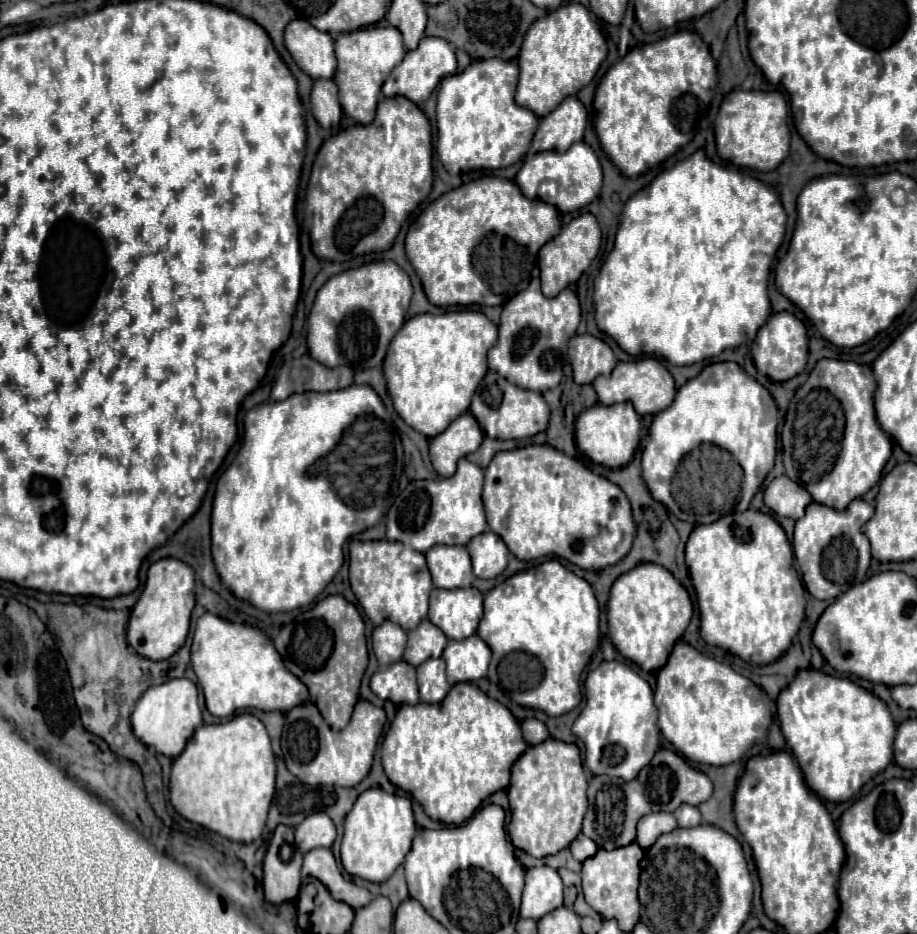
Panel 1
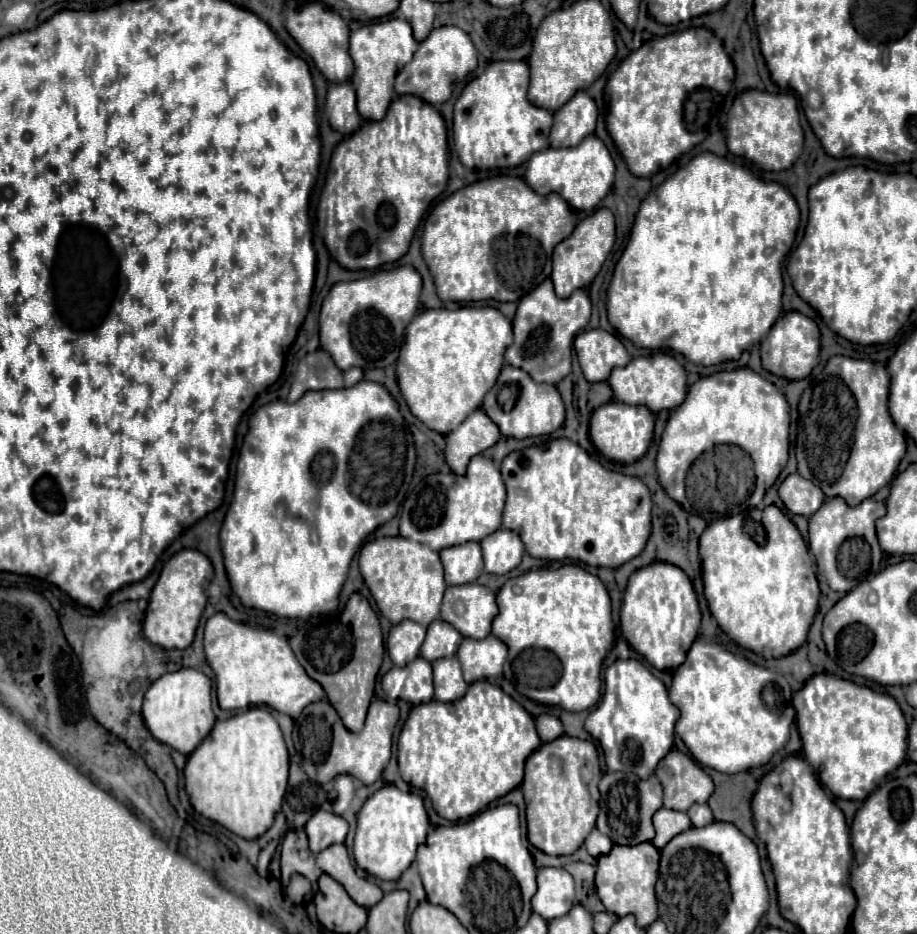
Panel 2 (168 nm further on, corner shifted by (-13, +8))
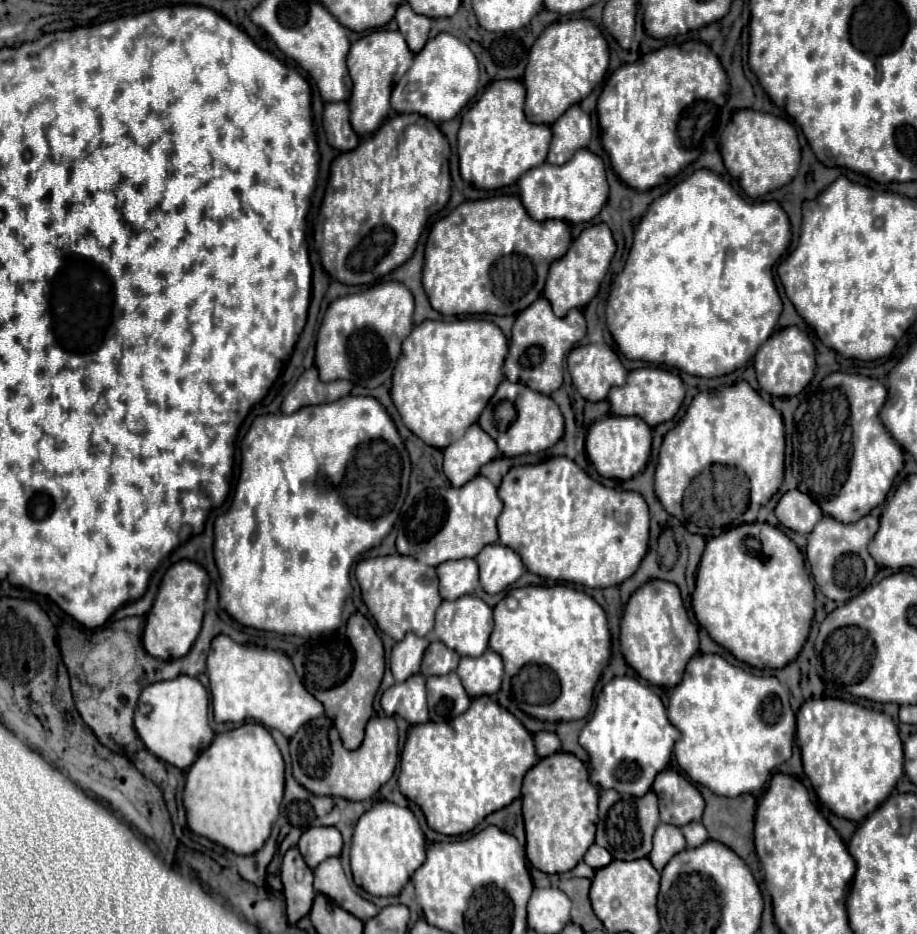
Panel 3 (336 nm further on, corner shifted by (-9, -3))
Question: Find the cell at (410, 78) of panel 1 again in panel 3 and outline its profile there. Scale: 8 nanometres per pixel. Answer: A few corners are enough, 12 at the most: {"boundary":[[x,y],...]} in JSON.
{"boundary":[[441,32],[393,88],[395,112],[455,118],[477,94],[469,46]]}

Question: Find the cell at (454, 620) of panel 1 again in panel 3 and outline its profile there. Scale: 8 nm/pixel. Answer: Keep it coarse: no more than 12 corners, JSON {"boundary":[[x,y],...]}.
{"boundary":[[477,596],[443,600],[435,636],[459,656],[481,656],[493,632]]}

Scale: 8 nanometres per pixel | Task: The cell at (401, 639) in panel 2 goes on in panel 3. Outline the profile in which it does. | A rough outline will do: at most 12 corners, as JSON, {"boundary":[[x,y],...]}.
{"boundary":[[409,632],[393,646],[389,668],[397,682],[419,674],[429,640]]}

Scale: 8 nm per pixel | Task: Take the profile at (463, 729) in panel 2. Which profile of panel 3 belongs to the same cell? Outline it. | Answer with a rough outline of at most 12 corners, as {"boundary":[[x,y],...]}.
{"boundary":[[489,696],[411,726],[397,784],[431,830],[471,832],[539,756]]}

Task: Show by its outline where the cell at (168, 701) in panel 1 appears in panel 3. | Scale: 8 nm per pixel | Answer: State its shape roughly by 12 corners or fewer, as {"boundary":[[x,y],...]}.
{"boundary":[[191,676],[143,688],[135,730],[187,770],[211,744],[209,694]]}

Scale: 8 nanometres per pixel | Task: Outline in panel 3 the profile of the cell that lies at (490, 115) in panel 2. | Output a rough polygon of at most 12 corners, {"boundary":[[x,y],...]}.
{"boundary":[[519,80],[463,114],[461,178],[511,186],[545,162],[551,128],[523,114]]}

